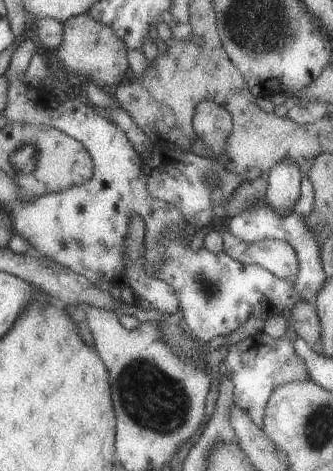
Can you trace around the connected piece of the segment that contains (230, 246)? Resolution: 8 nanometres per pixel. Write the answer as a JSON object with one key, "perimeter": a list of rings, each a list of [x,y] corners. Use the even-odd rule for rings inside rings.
{"perimeter":[[[218,232],[222,237],[221,252],[244,264],[256,264],[280,279],[293,282],[298,273],[296,253],[289,243],[274,238],[264,238],[246,243],[230,233]]]}

